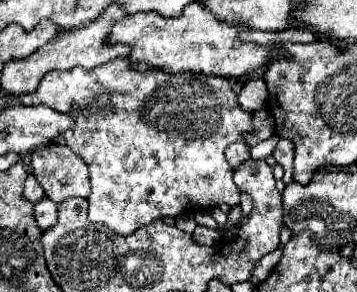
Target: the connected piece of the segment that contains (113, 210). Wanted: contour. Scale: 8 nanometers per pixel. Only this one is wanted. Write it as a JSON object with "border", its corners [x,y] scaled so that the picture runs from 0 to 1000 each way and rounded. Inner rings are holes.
{"border":[[[317,202],[261,243],[238,243],[232,229],[210,229],[204,243],[143,243],[109,277],[92,318],[64,325],[53,346],[76,366],[132,360],[171,387],[188,387],[199,353],[255,380],[255,401],[227,394],[210,435],[174,462],[188,473],[188,497],[249,572],[249,757],[283,764],[328,805],[361,805],[434,750],[496,743],[613,702],[658,709],[675,688],[625,517],[641,490],[703,449],[703,387],[669,373],[664,325],[647,312],[641,271],[541,250],[468,250],[457,236],[417,236],[395,250],[373,209],[361,216],[361,202]],[[277,318],[305,318],[317,339],[317,366],[294,401],[261,380],[261,339]]]}

